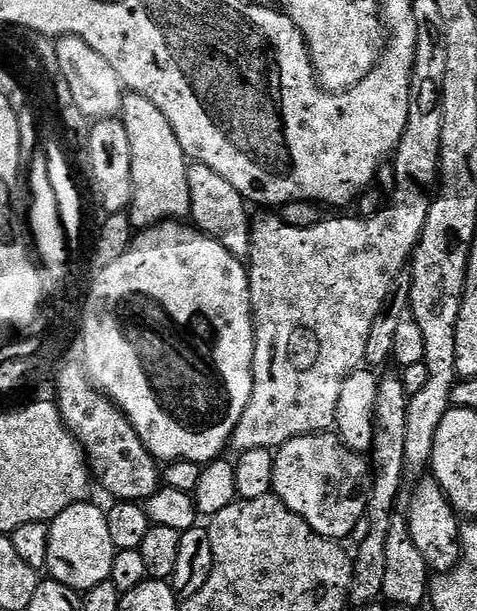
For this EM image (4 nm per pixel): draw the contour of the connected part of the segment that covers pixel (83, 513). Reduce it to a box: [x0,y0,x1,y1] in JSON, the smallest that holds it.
[47,502,117,592]

